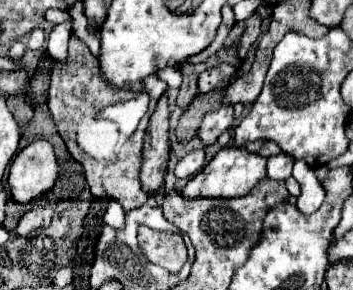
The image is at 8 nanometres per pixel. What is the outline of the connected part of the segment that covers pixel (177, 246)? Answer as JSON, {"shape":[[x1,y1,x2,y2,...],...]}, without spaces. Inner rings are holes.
{"shape":[[146,228,146,231,139,231,138,244,142,246,144,258,172,274,176,274,188,260,186,244,179,233]]}

